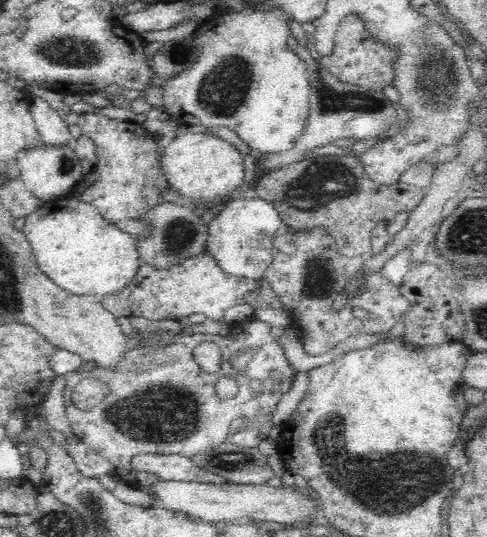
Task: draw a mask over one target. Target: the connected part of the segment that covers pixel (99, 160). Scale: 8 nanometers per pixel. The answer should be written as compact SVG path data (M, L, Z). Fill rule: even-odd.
M100 113L81 114L77 120L82 131L94 141L96 163L70 193L78 201L92 204L110 222L140 219L164 201L162 193L177 191L169 184L161 168L161 156L153 135L138 122L110 119Z

